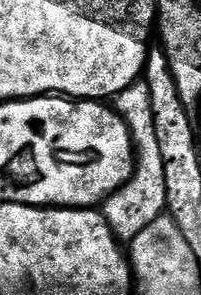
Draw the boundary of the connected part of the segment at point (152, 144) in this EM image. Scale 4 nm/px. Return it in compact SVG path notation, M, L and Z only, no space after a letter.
M139 80L124 88L124 92L114 95L112 105L115 112L128 124L134 137L135 168L133 176L118 189L112 197L102 204L102 213L107 224L112 228L114 237L121 243L128 244L136 236L160 218L166 209L167 188L165 185L164 160L161 159L160 143L156 137L156 123L152 117L152 96L148 84Z

